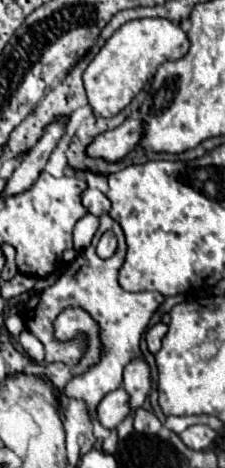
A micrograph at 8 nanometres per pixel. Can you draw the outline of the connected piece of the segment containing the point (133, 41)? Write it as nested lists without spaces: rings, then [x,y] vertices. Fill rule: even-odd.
[[[139,18],[125,22],[113,36],[101,46],[97,56],[83,72],[83,84],[89,106],[99,116],[115,116],[143,90],[143,86],[155,76],[155,70],[165,60],[177,60],[189,50],[189,38],[179,24],[167,18]]]

